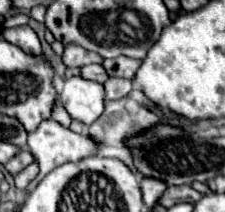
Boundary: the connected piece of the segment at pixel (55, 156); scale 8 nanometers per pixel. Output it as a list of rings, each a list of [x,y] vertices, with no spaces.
[[[44,120],[34,132],[28,134],[28,148],[40,166],[38,178],[66,162],[78,162],[92,156],[98,150],[86,134],[76,134],[54,120]]]

